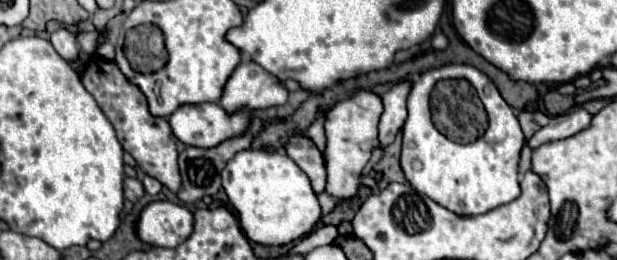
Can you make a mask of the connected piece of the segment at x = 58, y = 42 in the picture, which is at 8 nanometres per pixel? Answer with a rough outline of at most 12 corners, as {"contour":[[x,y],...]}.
{"contour":[[61,27],[51,33],[55,51],[71,61],[79,57],[73,31]]}

